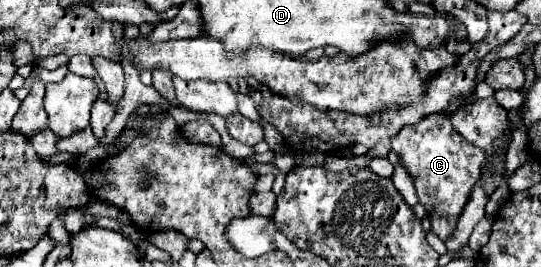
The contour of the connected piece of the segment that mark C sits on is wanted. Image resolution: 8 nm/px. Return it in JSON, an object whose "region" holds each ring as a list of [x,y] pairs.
{"region":[[[431,114],[423,118],[423,122],[403,128],[399,136],[391,138],[391,146],[411,174],[419,202],[427,208],[431,232],[435,232],[445,242],[453,236],[457,220],[469,202],[475,182],[479,180],[479,170],[485,160],[483,150],[463,142],[463,138],[455,134],[449,116],[443,114]]]}

